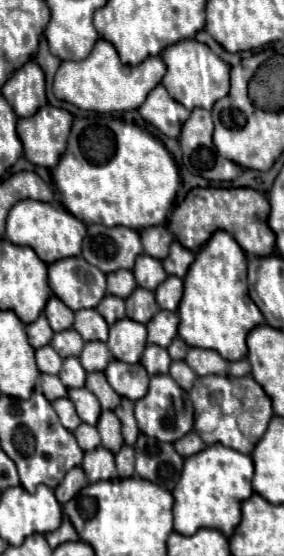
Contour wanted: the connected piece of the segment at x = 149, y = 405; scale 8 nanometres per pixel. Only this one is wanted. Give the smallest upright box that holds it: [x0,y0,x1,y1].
[136,375,192,443]

